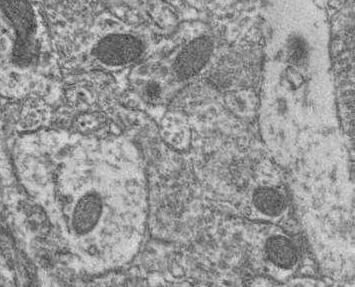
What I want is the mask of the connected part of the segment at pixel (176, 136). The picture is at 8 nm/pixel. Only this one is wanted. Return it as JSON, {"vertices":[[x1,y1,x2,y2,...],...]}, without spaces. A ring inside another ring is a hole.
{"vertices":[[170,110,164,114,159,124,160,135,164,142,186,152,193,145,194,132,184,110]]}

